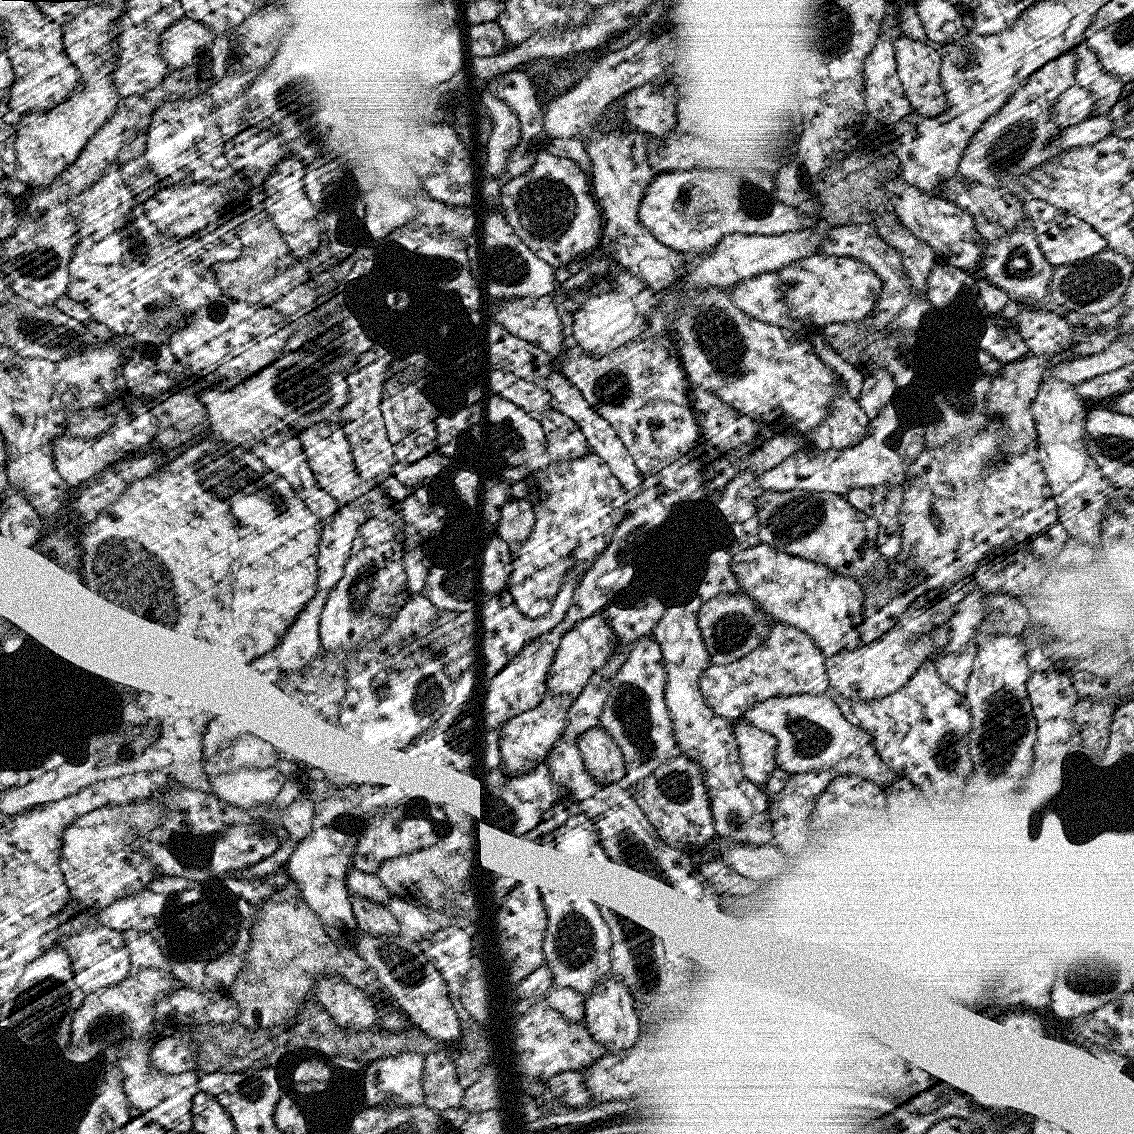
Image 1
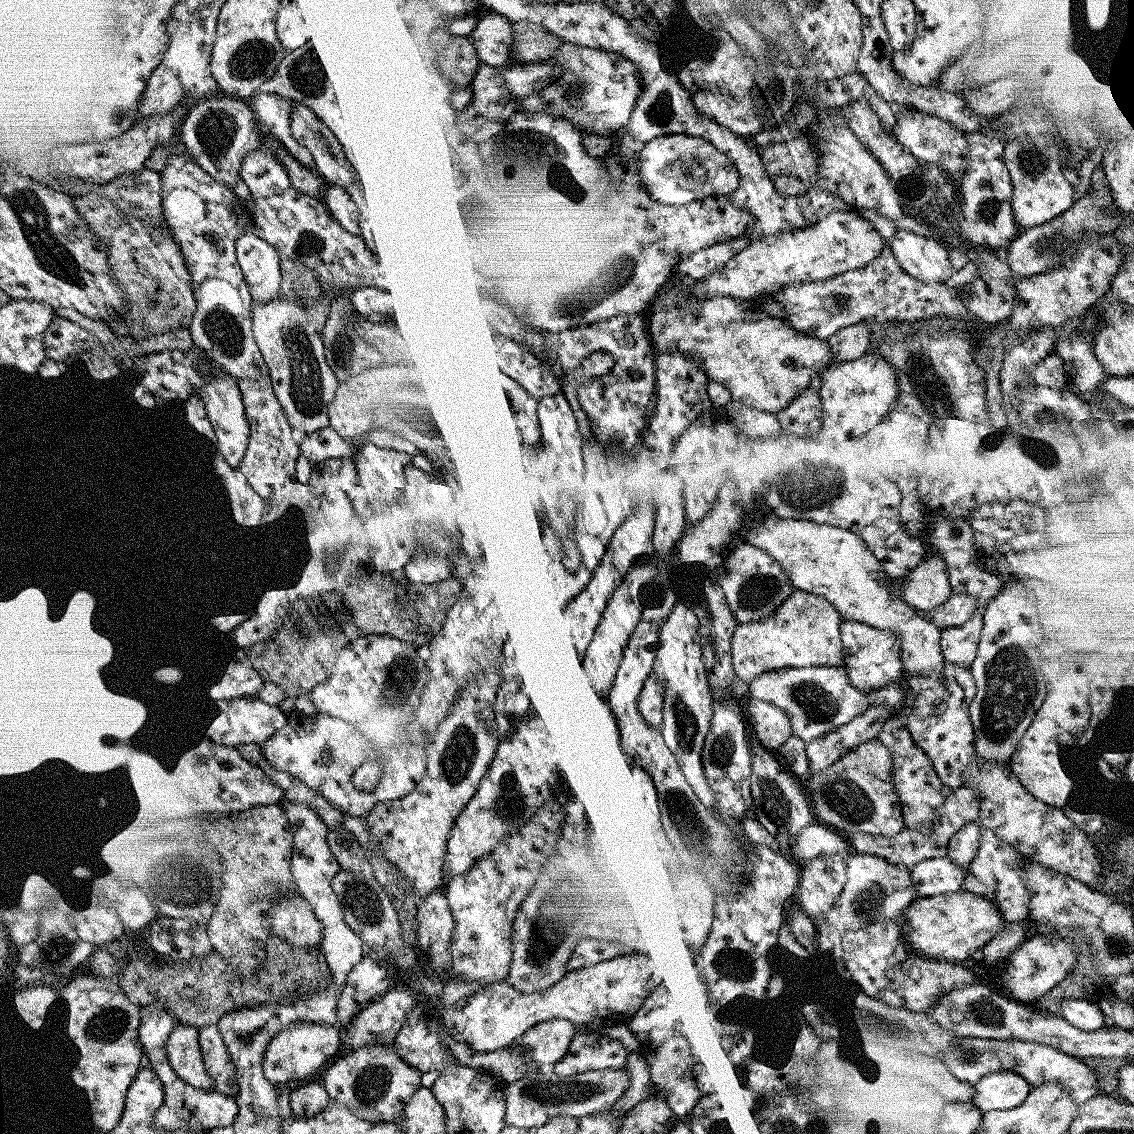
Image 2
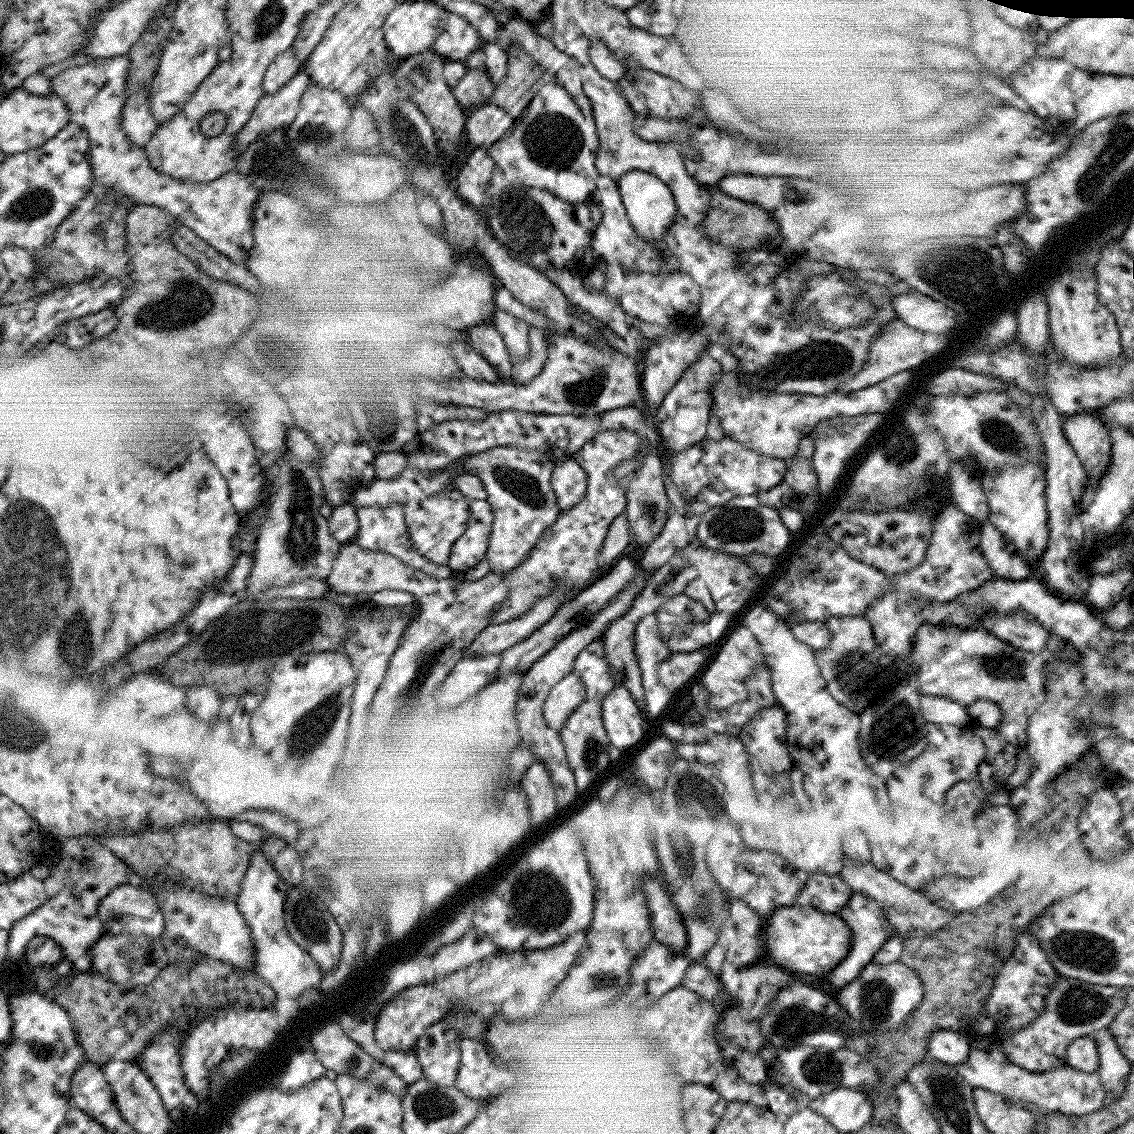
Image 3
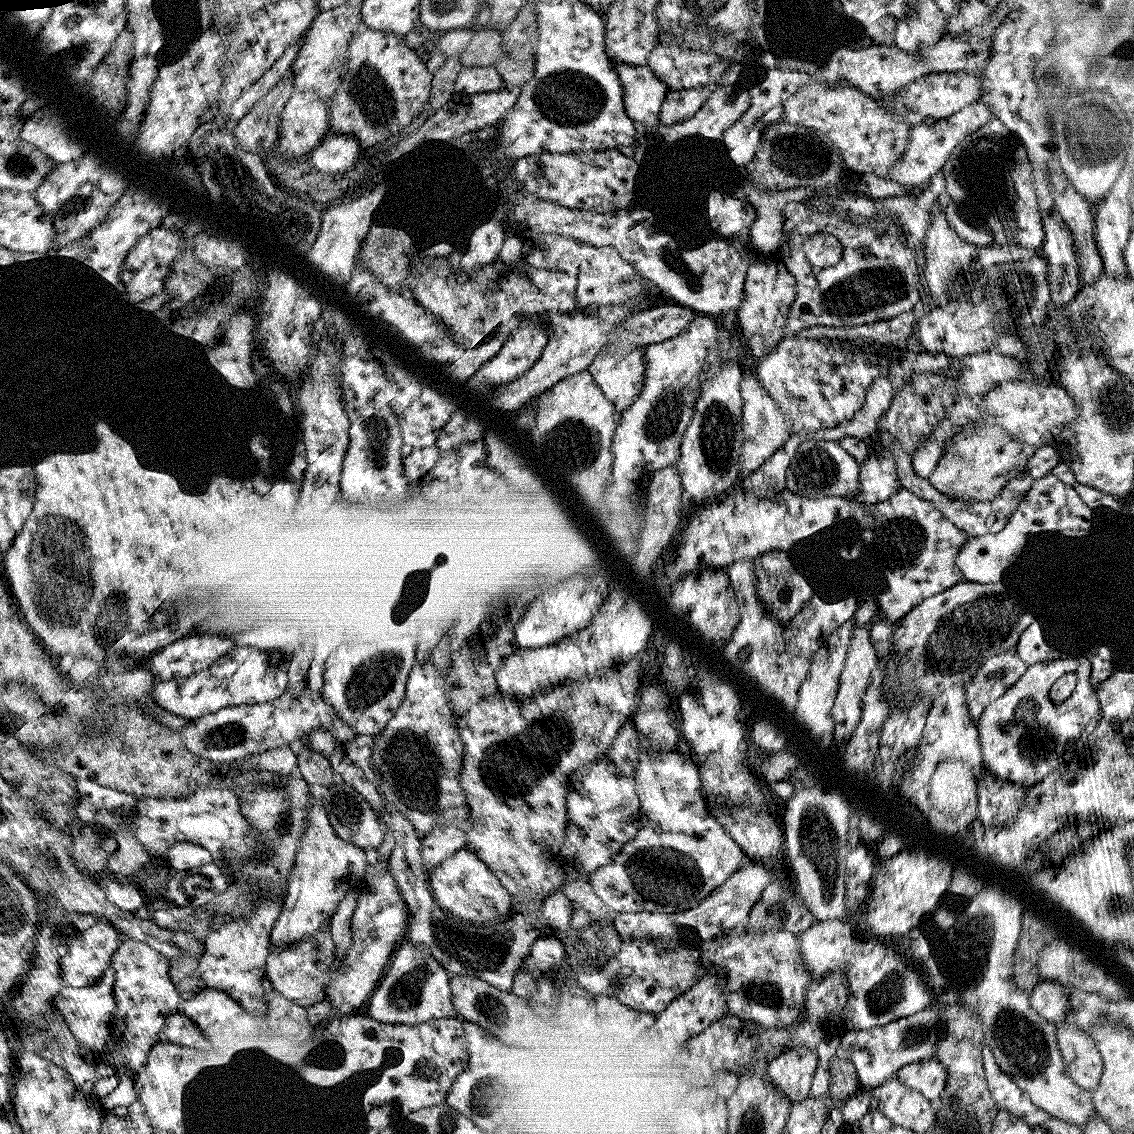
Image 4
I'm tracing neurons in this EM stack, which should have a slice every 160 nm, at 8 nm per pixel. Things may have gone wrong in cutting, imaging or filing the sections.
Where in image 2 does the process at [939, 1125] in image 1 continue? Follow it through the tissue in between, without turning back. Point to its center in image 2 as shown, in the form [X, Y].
[972, 1059]

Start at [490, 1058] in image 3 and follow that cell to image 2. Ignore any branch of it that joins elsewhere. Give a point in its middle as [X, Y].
[591, 1053]

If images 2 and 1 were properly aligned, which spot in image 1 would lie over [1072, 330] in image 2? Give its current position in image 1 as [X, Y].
[1107, 354]

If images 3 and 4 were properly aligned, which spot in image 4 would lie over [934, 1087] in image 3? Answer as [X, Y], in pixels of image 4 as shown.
[1009, 1042]

